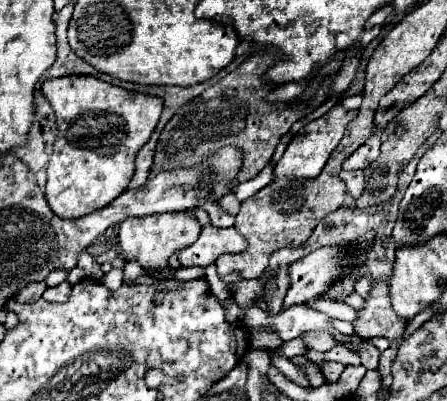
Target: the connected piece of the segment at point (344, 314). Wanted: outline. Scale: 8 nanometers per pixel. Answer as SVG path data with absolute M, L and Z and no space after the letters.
M310 300L308 306L314 306L316 310L320 310L320 312L324 312L324 314L333 318L348 322L354 322L354 320L356 320L356 311L347 304L332 304L332 302L326 302L326 300L322 300L322 302L312 302L312 300Z

